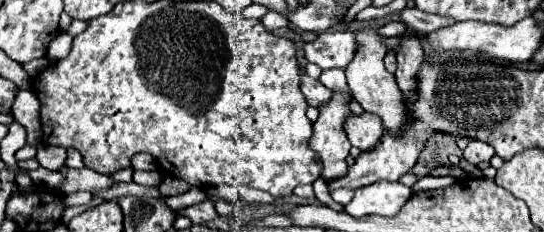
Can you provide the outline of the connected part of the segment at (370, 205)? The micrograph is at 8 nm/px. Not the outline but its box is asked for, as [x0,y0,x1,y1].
[345,182,411,216]

